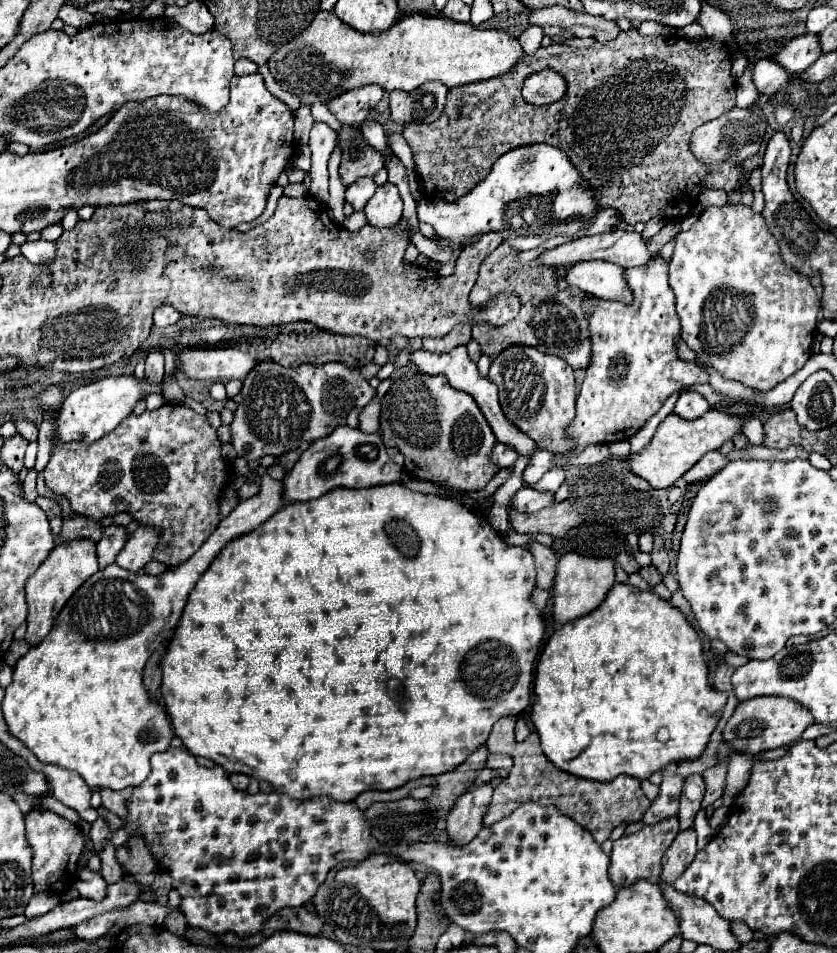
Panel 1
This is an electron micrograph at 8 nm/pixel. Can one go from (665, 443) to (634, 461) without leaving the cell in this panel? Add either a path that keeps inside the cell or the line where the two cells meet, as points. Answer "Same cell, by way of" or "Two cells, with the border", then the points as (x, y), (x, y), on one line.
Same cell, by way of (650, 458)

